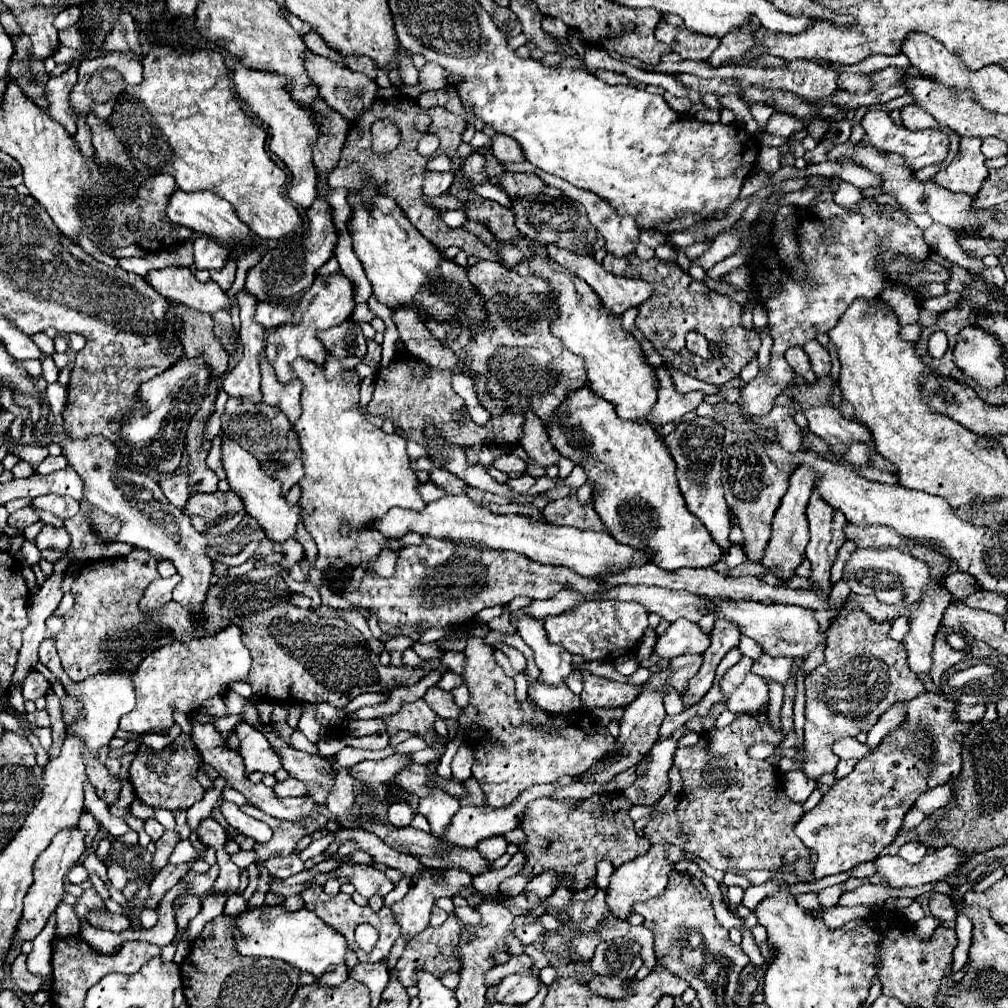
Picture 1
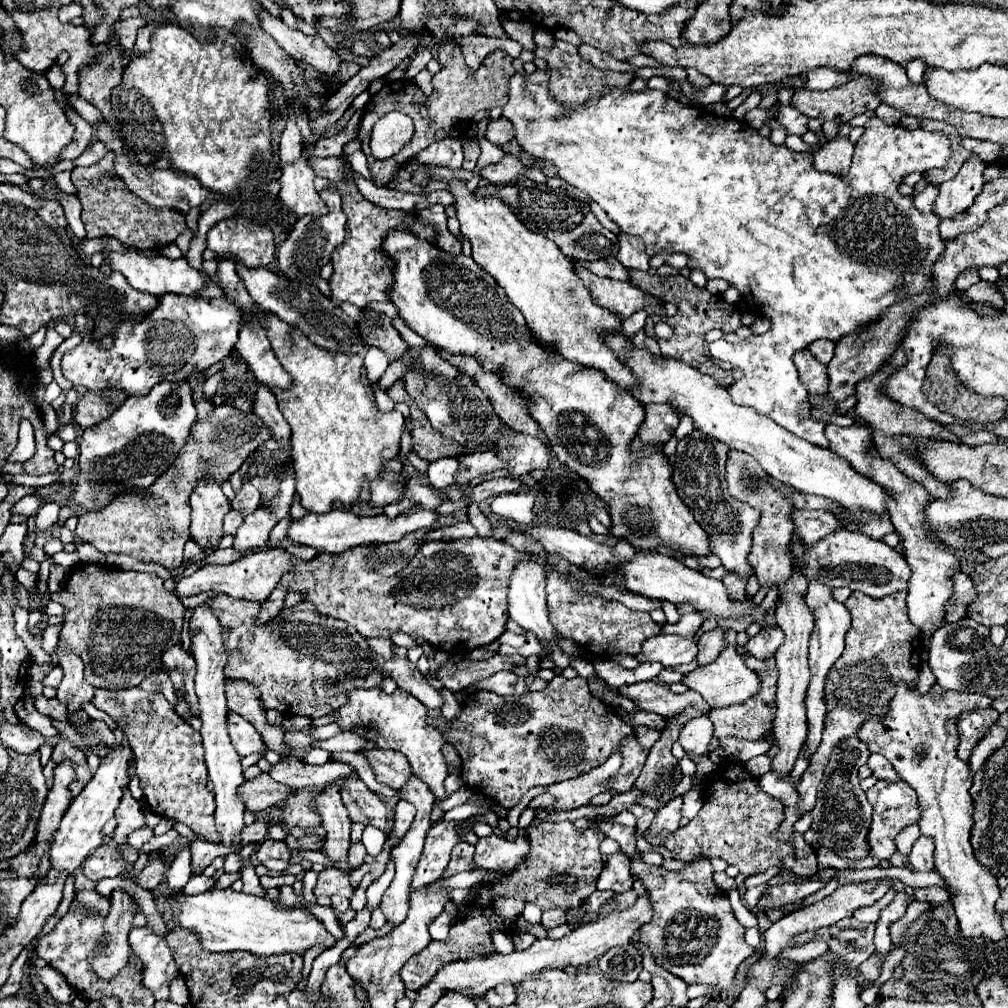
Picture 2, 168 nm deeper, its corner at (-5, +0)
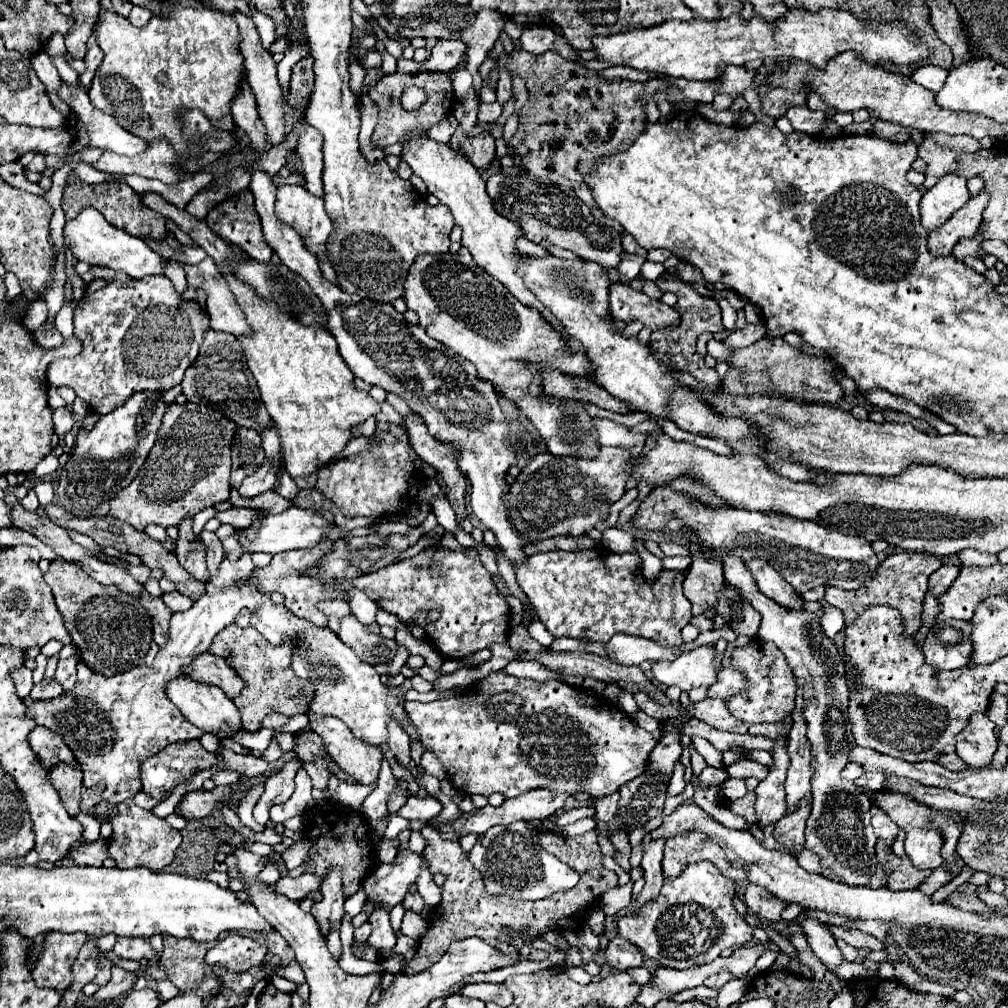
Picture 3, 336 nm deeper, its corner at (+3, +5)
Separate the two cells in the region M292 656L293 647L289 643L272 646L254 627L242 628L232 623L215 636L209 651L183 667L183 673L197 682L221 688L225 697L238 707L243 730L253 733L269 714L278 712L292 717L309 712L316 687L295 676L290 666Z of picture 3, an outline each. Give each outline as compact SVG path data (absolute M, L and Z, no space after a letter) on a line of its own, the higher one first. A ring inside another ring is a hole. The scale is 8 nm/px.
M232 623L215 636L209 652L224 658L244 680L244 689L234 699L234 705L241 715L243 730L256 732L264 717L275 712L288 717L309 712L316 687L312 682L295 676L291 670L293 647L289 643L272 646L254 627L242 628Z
M209 651L199 654L195 661L183 667L183 673L204 684L223 690L225 697L234 701L244 689L244 680L232 669L226 660Z

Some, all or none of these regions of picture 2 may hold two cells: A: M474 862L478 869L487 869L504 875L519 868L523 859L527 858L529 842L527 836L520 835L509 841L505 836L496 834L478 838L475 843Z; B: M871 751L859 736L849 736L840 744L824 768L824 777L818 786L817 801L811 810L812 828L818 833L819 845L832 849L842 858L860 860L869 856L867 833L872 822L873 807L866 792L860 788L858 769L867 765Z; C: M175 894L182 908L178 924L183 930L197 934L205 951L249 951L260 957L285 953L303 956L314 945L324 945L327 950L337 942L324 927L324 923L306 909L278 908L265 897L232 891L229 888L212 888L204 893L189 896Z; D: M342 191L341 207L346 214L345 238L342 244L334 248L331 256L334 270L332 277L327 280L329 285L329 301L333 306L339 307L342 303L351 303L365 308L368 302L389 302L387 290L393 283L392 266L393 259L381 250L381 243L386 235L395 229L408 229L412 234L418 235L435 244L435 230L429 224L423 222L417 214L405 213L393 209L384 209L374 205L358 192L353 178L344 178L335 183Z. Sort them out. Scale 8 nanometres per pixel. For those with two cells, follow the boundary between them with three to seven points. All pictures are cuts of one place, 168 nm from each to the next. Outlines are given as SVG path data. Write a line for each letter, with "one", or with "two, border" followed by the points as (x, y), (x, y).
A: one
B: one
C: one
D: one

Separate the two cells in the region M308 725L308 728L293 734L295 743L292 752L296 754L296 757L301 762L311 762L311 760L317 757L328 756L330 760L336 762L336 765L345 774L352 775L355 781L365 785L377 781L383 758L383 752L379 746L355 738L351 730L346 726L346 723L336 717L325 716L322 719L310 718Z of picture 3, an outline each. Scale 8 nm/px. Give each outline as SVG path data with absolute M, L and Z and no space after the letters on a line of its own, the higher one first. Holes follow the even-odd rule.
M325 716L325 718L322 719L310 718L308 725L308 728L316 732L316 734L320 736L320 739L324 741L323 745L326 747L326 752L330 760L334 760L336 765L344 771L345 774L352 775L355 781L365 785L377 781L381 760L383 758L383 752L379 746L355 738L351 730L346 726L346 723L336 717Z
M302 729L293 735L295 743L292 752L301 762L311 762L317 757L328 756L324 741L312 729Z

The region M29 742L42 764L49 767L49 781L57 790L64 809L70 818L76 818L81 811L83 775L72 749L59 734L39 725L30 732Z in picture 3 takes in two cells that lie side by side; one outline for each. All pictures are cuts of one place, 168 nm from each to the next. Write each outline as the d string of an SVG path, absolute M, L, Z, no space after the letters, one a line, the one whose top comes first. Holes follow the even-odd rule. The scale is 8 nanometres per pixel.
M35 726L29 735L30 747L40 757L46 767L56 766L57 763L68 763L69 766L79 767L72 749L68 748L62 737L45 726Z
M57 763L56 766L49 767L49 781L57 790L60 802L70 818L76 818L81 811L82 769L69 766L68 763Z

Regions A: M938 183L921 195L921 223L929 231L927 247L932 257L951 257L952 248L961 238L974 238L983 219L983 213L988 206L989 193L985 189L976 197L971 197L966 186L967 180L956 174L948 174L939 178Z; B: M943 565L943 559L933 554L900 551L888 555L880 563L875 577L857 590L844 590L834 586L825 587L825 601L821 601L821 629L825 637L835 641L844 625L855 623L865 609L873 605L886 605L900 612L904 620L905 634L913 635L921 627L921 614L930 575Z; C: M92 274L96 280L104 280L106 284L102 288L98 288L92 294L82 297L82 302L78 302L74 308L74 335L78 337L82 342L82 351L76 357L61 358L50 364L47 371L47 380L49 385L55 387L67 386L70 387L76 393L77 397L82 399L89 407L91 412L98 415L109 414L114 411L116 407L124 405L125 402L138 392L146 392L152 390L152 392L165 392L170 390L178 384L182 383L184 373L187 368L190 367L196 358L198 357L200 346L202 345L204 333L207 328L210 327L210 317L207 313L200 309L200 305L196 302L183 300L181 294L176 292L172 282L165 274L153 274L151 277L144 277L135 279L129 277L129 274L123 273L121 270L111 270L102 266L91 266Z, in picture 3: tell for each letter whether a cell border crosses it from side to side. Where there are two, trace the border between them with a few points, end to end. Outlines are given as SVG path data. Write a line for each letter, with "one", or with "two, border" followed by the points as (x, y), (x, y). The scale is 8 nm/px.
A: two, border (971, 197), (944, 223), (929, 231)
B: two, border (825, 601), (834, 605), (842, 613), (845, 624)
C: one

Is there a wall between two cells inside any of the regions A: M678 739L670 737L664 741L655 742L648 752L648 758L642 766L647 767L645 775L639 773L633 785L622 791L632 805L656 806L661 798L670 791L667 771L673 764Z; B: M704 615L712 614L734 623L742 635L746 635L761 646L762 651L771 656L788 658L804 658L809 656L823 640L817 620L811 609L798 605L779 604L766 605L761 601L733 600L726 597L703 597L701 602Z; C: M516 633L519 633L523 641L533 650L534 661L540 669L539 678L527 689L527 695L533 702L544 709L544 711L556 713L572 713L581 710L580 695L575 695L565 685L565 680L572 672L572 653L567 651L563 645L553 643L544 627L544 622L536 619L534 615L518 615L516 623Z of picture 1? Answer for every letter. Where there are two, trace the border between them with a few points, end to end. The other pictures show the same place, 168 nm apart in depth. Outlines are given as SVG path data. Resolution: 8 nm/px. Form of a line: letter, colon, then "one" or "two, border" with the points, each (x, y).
A: one
B: one
C: two, border (537, 680), (542, 680), (548, 684), (563, 684)

